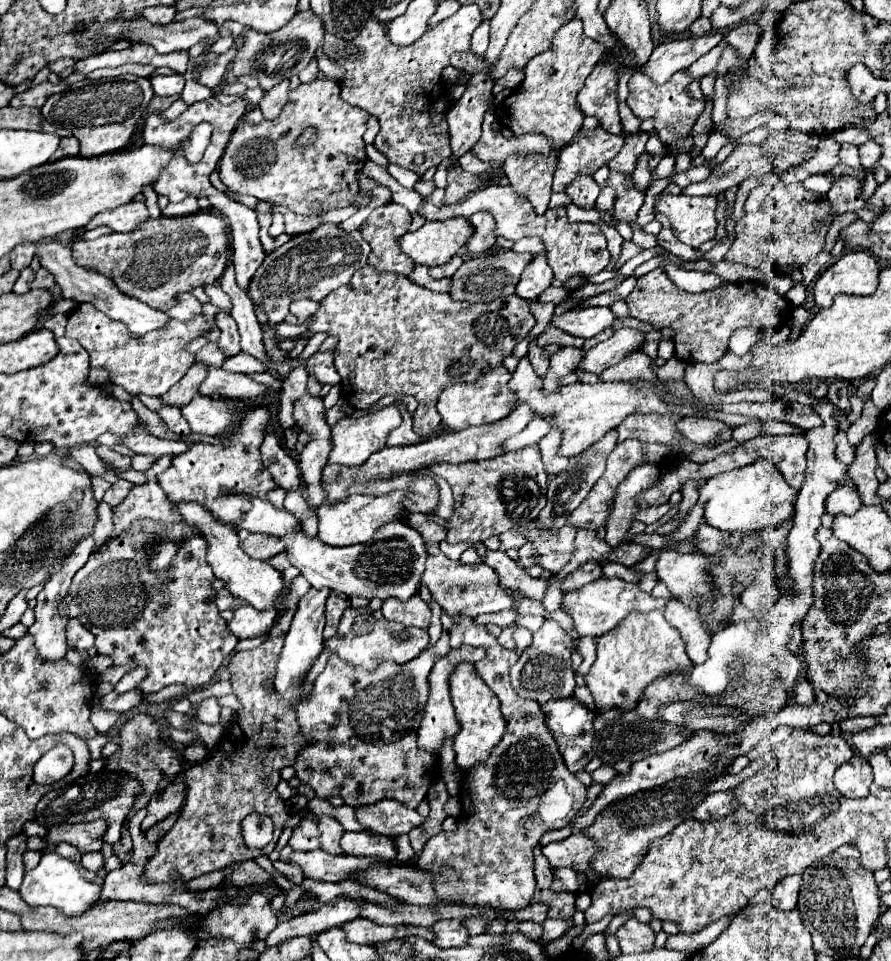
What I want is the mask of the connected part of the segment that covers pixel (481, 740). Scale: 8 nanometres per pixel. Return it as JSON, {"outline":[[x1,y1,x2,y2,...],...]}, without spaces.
{"outline":[[461,662,451,672,449,680,451,690,451,702,457,712,457,720,461,724,461,732,455,736,453,750,455,750,455,762,461,770,471,768,477,762,483,762,489,758,493,746,501,740,505,734,505,720,499,710,499,698,491,692,491,688,479,678,471,662]]}

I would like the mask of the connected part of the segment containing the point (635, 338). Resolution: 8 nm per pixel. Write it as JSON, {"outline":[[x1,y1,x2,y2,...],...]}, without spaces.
{"outline":[[621,328,609,340,599,342,591,350,587,350,575,370,583,370,583,372,591,372,599,376,605,368,623,360,627,352,641,348,641,344,643,344,643,334,639,330]]}

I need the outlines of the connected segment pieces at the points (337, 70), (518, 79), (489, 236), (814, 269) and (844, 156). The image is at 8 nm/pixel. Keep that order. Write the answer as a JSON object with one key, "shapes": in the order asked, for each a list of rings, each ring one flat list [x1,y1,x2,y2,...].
{"shapes":[[[318,47,315,53,318,59,318,67,328,78,339,79,343,75,343,70,338,65,329,60,329,58,323,53,322,48]],[[509,70,503,78,495,80,495,84,501,84,503,88,517,88,523,82,523,70]],[[475,212,475,216,471,216,469,222,475,228,475,234,465,248,473,256,479,256,495,244,495,218,491,216,491,212]],[[821,252,815,260,811,260,811,262,807,262,803,268,801,268,801,274,803,274,803,284,805,286,809,286,827,266,829,266,829,262,831,262,831,254,829,252]],[[843,144,841,150,839,150,839,158,843,164,847,166,853,166,853,168,859,168,859,152,857,152,857,146,853,144]]]}

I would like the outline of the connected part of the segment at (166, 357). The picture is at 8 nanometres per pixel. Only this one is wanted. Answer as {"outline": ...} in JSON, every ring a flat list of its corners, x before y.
{"outline":[[85,302,85,304,79,304,79,308,69,314,69,322,67,322,67,332,65,332,65,336,77,338,79,344,89,352,89,356,91,356,91,366,103,366,103,368,107,368,109,374,111,374,111,382,123,386,129,394,133,394,133,396,137,396,137,394,163,396,175,382,179,382,179,380,185,376,185,372,187,372,189,366,191,366,191,360,195,358,193,354,189,354,189,352,185,350,185,346,187,346,193,338,199,338,201,332,211,330,211,326,213,326,213,324,207,322,203,316,197,316,197,318,193,318,193,320,189,320,189,322,171,320,169,326,163,328,163,330,149,332,149,334,145,334,145,336,141,336,141,338,131,338,127,326,123,326,123,324,117,322,117,320,111,320,109,316,105,316,103,312,99,312,93,304,87,304,87,302]]}

